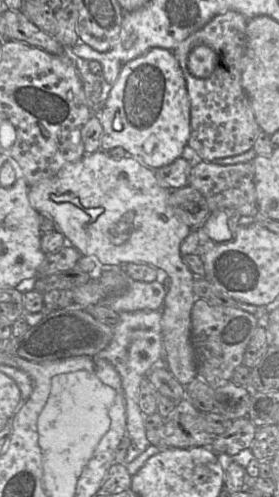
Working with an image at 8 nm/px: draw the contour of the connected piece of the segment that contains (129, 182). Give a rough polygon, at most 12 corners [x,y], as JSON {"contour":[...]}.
{"contour":[[99,149],[28,188],[81,256],[169,278],[165,366],[197,376],[190,228],[131,156]]}

